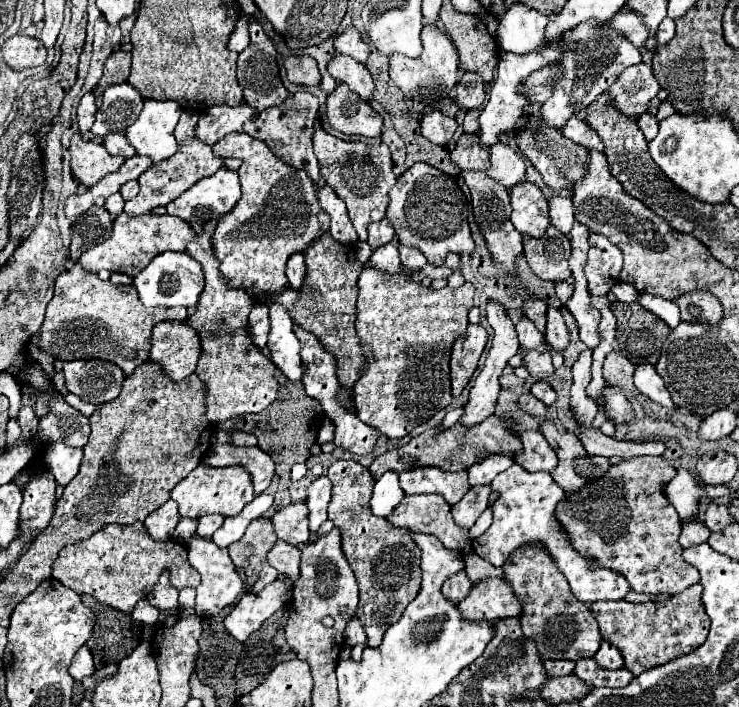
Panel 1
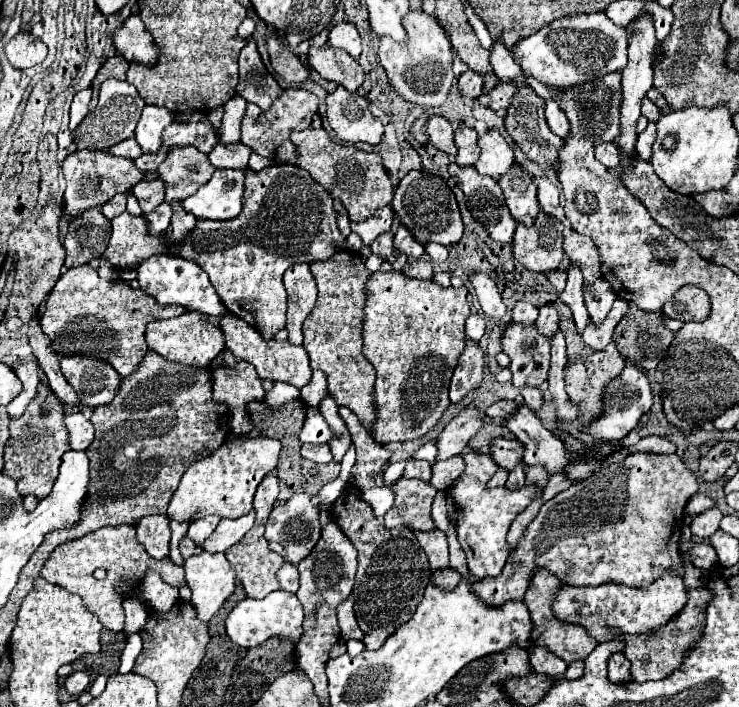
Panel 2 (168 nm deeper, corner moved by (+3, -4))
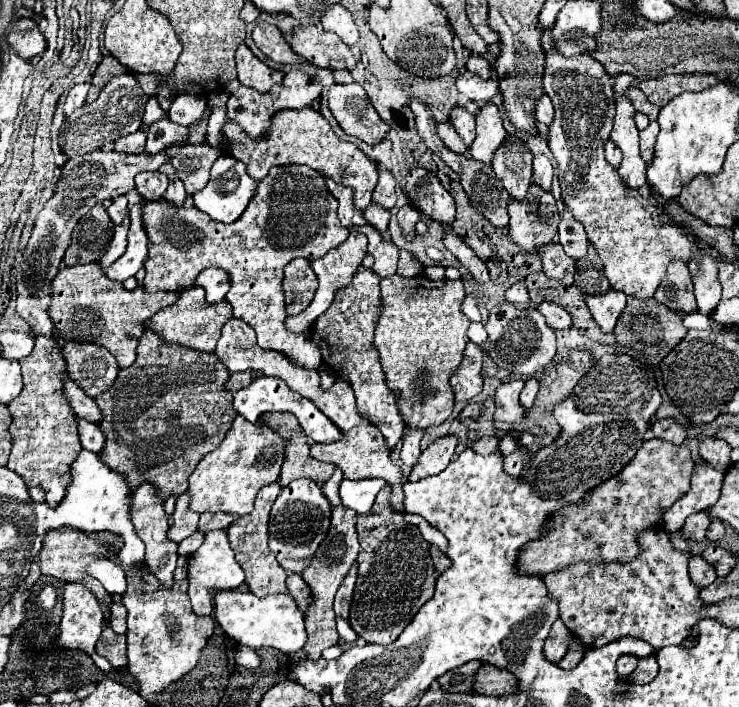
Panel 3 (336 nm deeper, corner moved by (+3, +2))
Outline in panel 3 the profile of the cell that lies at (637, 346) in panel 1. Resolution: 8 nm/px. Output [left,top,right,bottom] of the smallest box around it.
[614,297,686,365]

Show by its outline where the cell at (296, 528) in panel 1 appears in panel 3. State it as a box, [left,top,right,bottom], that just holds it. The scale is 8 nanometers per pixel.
[270,479,332,573]

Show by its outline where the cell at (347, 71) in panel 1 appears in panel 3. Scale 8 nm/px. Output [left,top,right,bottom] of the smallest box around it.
[290,25,356,69]

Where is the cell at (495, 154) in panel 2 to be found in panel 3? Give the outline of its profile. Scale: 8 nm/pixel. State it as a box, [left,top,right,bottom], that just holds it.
[470,103,506,163]

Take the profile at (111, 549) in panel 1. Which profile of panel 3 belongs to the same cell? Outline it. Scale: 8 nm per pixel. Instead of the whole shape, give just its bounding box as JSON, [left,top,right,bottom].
[40,529,124,605]

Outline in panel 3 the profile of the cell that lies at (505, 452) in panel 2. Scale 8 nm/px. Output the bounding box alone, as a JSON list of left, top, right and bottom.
[470,437,498,455]

